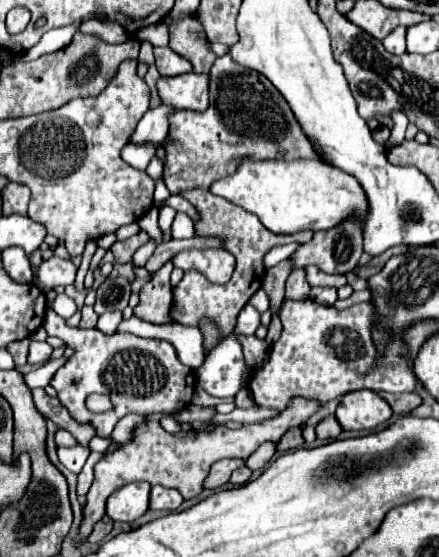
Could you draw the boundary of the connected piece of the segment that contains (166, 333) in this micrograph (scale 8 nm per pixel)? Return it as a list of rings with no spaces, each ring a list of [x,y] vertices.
[[[133,315],[130,319],[123,320],[117,331],[130,332],[142,338],[169,341],[175,347],[178,359],[193,370],[200,367],[205,358],[202,334],[196,327],[184,326],[178,322],[156,325]]]

